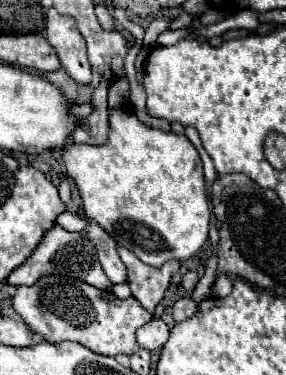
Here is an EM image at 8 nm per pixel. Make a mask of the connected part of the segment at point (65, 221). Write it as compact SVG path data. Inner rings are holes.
M62 212L56 222L68 232L82 232L86 228L86 222L78 212Z

